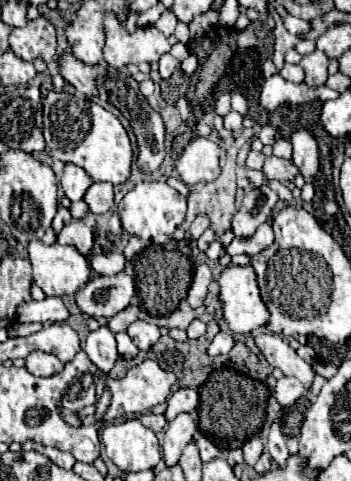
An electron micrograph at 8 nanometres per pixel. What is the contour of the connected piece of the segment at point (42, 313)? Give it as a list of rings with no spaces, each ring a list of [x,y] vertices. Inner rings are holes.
[[[29,301],[27,305],[19,307],[19,323],[31,323],[31,321],[41,321],[41,323],[57,323],[65,321],[69,317],[69,311],[63,303],[43,303],[43,301]]]

